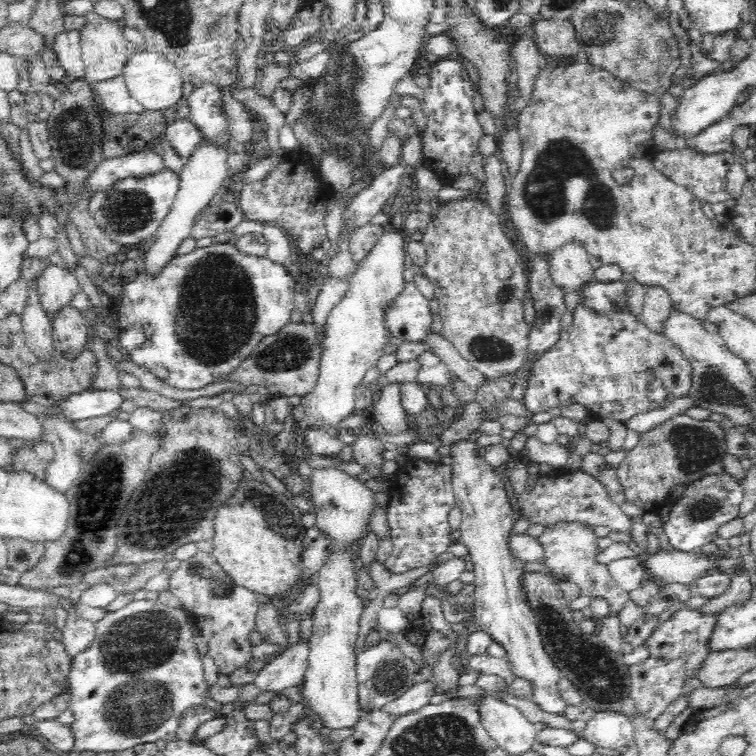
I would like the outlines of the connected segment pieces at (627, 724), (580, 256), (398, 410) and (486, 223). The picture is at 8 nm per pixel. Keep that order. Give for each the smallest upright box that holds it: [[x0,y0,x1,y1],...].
[[582,711,635,749],[548,242,595,294],[374,384,408,434],[422,198,531,380]]

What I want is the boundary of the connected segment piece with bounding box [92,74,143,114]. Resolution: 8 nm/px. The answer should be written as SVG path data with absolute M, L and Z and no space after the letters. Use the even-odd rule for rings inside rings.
M124 75L92 84L100 105L114 114L134 114L142 112L142 105L130 96Z

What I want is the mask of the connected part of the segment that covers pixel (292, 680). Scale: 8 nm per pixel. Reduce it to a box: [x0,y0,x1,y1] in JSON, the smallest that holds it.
[253,640,310,693]

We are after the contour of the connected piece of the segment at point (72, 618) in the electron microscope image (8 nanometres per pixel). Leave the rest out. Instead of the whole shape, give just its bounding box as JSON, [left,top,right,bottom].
[61,607,96,657]

